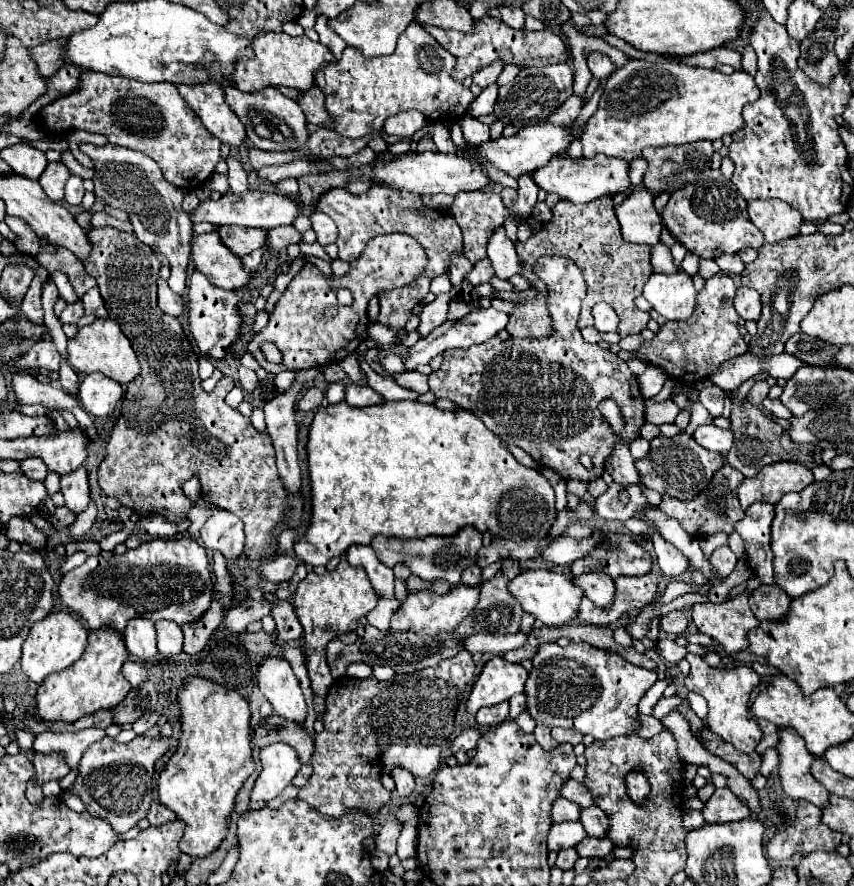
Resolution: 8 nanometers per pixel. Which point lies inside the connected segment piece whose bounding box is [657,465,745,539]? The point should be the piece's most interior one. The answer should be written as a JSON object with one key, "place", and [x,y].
{"place":[717,509]}

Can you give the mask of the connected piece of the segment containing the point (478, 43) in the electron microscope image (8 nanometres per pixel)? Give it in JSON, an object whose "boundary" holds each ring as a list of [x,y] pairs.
{"boundary":[[[481,17],[475,21],[473,33],[461,31],[447,31],[441,27],[425,27],[451,55],[457,57],[455,69],[451,73],[453,79],[463,81],[465,77],[475,75],[483,67],[501,61],[503,65],[519,65],[519,67],[543,67],[551,63],[565,63],[567,61],[567,45],[565,41],[555,35],[553,31],[529,31],[529,29],[513,29],[505,21],[495,17]]]}

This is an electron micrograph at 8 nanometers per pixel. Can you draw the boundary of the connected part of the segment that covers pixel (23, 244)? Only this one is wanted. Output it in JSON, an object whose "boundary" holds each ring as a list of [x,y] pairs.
{"boundary":[[[5,217],[5,223],[17,235],[17,241],[15,241],[17,249],[21,253],[27,253],[27,255],[35,257],[41,249],[41,237],[37,233],[33,233],[33,229],[29,229],[25,225],[25,221],[21,221],[21,217]]]}

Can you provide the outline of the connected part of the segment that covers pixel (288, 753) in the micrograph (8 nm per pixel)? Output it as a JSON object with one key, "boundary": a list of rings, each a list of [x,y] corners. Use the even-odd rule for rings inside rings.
{"boundary":[[[285,743],[267,745],[261,749],[261,773],[251,789],[251,801],[275,799],[295,777],[301,763],[293,747]]]}

